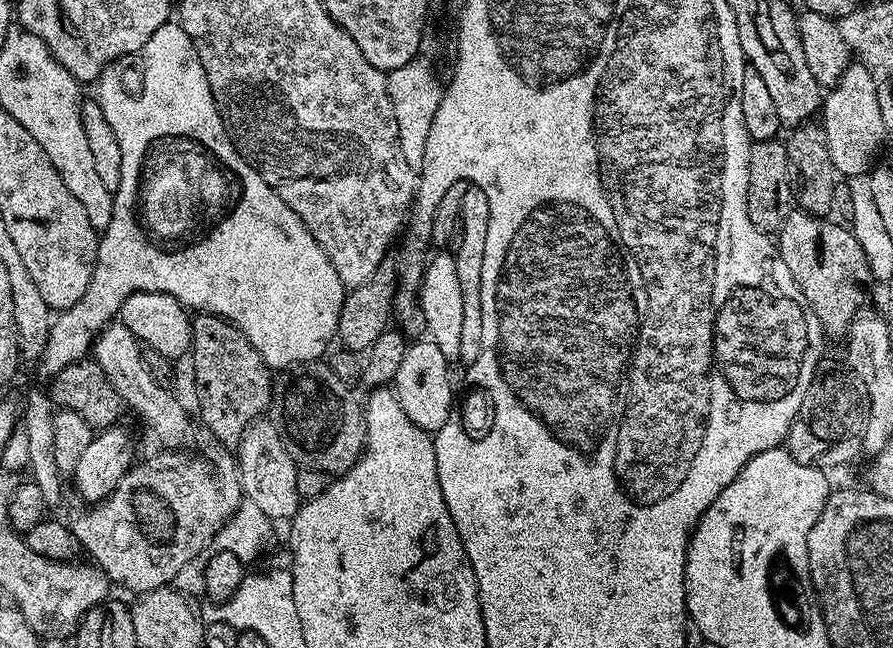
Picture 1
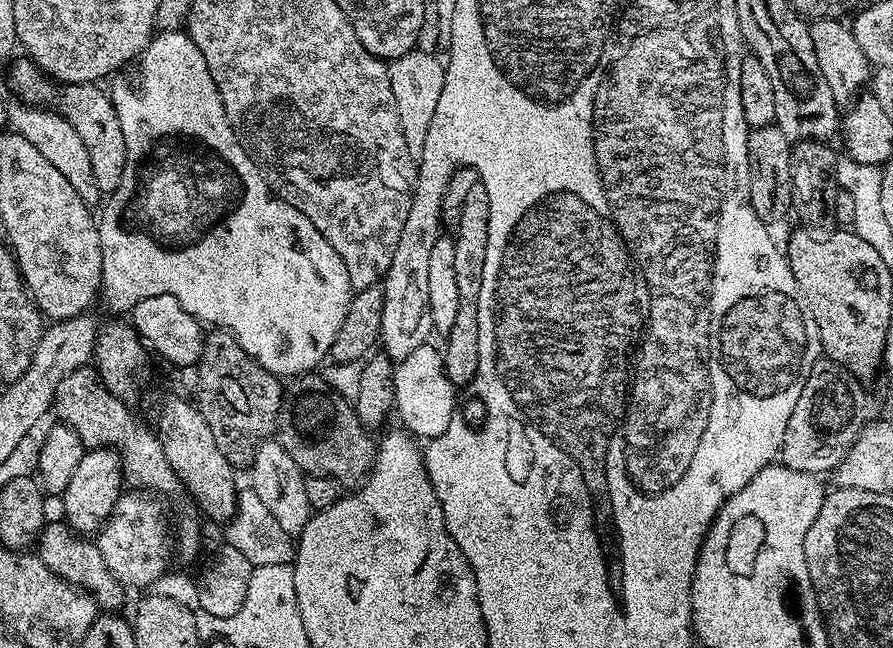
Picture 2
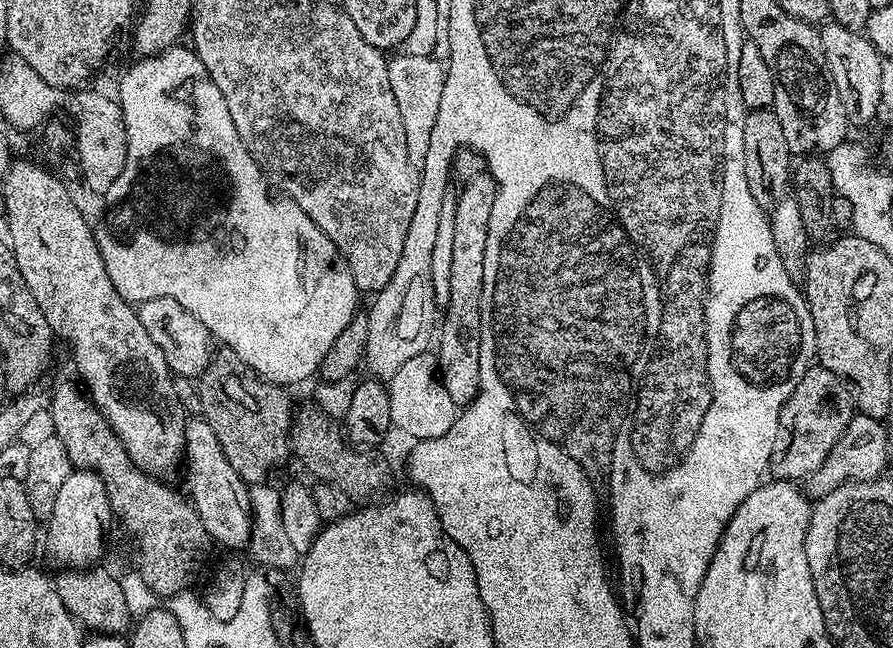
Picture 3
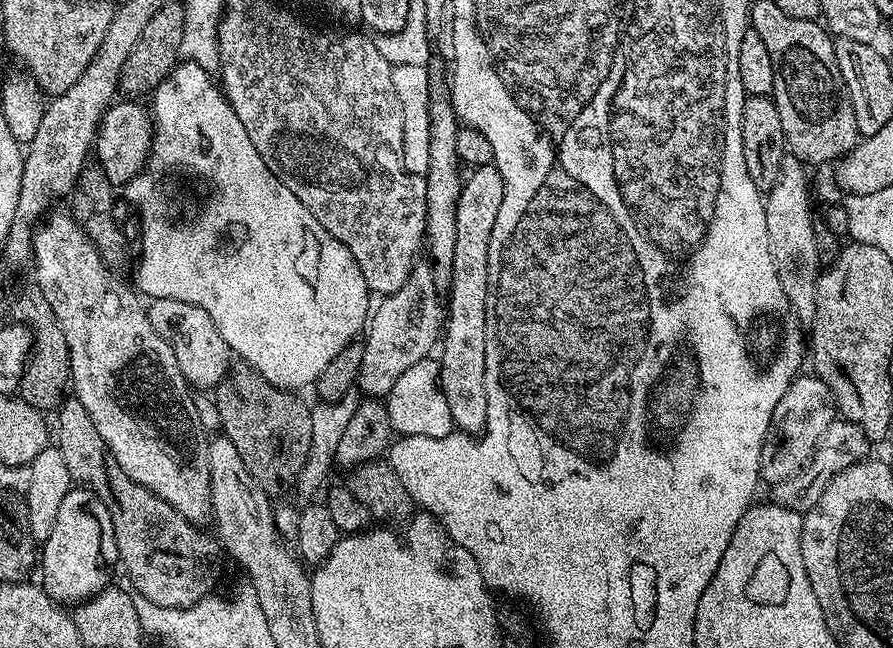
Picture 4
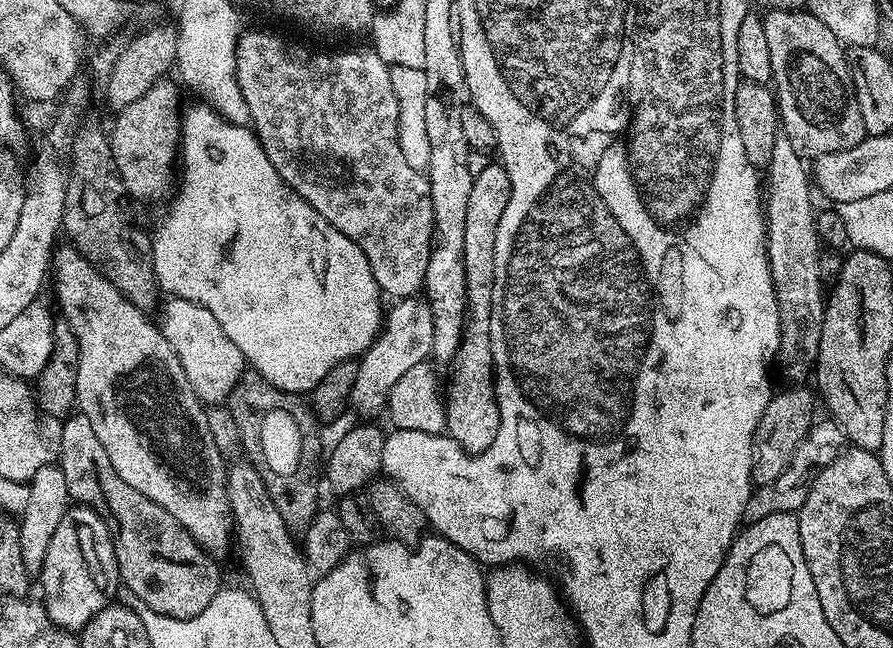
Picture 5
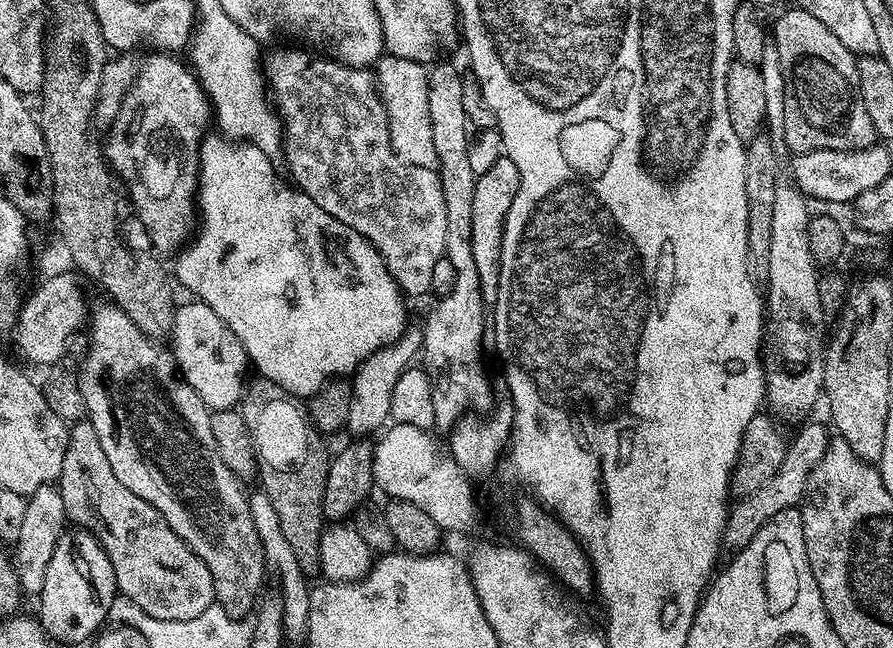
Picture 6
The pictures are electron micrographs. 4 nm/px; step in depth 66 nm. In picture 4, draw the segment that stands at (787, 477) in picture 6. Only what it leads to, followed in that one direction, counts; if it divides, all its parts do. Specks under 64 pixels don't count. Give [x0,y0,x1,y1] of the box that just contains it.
[771,418,870,514]

